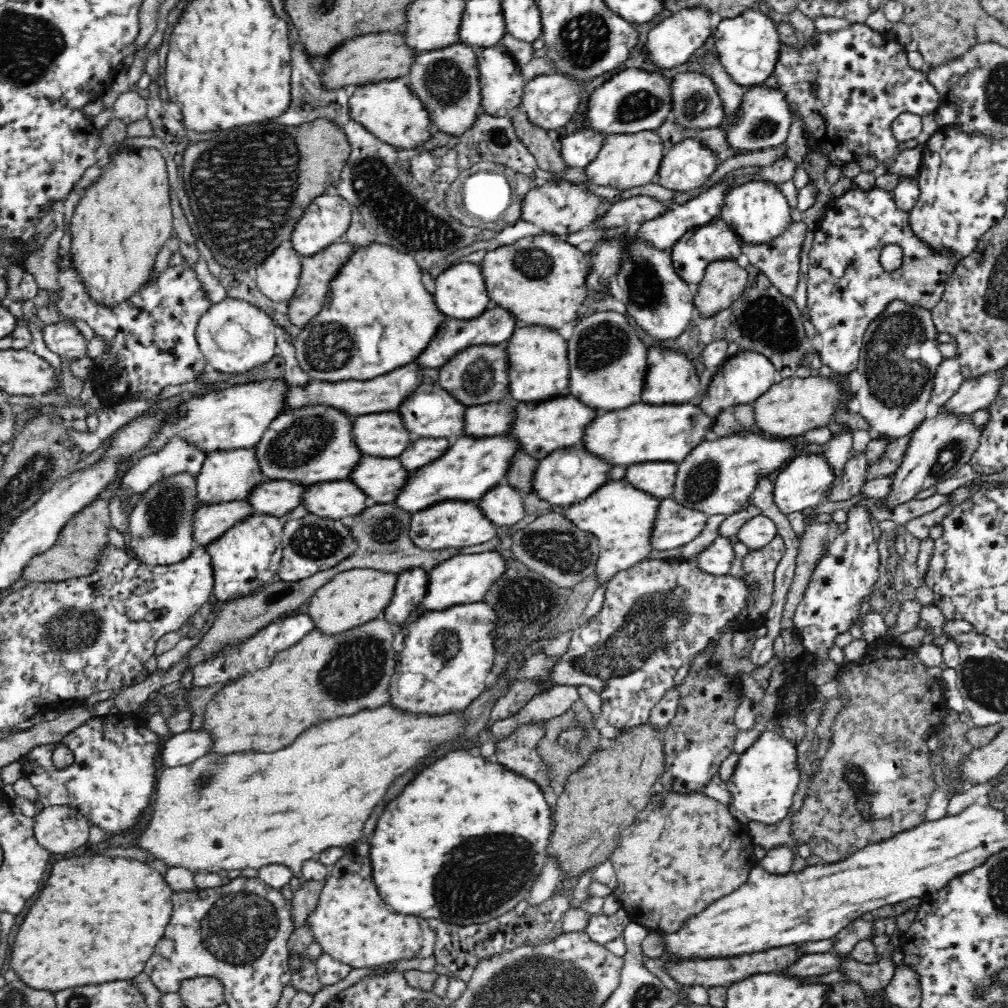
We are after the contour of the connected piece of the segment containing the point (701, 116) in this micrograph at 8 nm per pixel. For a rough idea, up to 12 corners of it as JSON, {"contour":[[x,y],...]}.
{"contour":[[710,75],[672,78],[670,122],[716,128],[727,119]]}

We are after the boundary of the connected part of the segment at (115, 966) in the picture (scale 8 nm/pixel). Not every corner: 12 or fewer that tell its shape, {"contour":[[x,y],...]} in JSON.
{"contour":[[140,860],[52,864],[7,967],[54,992],[131,980],[174,894]]}

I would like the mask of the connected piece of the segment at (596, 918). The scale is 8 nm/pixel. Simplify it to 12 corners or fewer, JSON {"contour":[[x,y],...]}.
{"contour":[[620,906],[615,914],[591,914],[583,931],[598,944],[622,936],[632,920]]}

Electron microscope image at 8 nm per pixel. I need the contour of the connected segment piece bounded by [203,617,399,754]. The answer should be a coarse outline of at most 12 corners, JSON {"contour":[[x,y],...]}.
{"contour":[[382,617],[312,630],[208,702],[213,752],[390,702]]}

